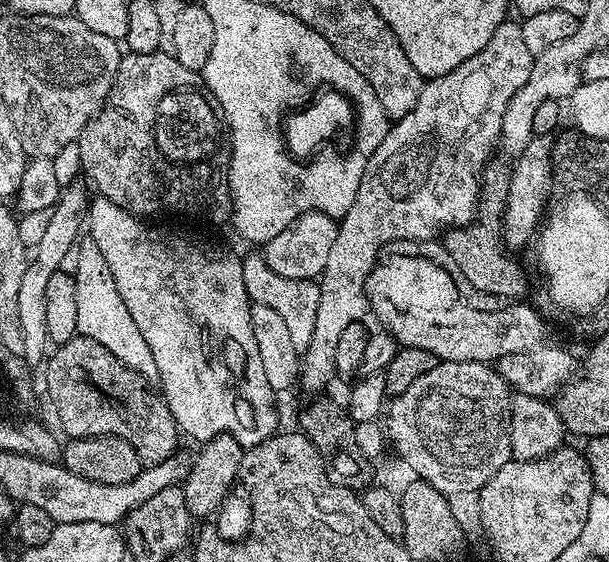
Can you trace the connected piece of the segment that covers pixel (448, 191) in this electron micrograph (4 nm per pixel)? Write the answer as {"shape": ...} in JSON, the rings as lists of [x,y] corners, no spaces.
{"shape":[[[505,19],[498,31],[490,35],[490,43],[486,43],[478,55],[470,55],[470,59],[454,67],[452,73],[425,80],[418,103],[414,103],[411,111],[389,128],[378,151],[370,155],[370,163],[366,163],[366,171],[362,171],[362,183],[358,183],[358,195],[354,203],[350,203],[350,211],[339,218],[330,256],[326,258],[326,267],[318,278],[318,315],[314,319],[310,347],[302,350],[301,386],[320,389],[334,377],[334,351],[338,339],[346,327],[355,321],[363,322],[369,312],[364,284],[378,264],[376,252],[383,245],[385,248],[394,241],[431,241],[453,227],[472,224],[480,199],[480,178],[488,162],[493,160],[492,148],[497,148],[500,139],[502,115],[506,115],[506,107],[510,107],[510,99],[514,99],[518,87],[530,79],[533,56],[533,53],[526,51],[519,24],[515,20]]]}

